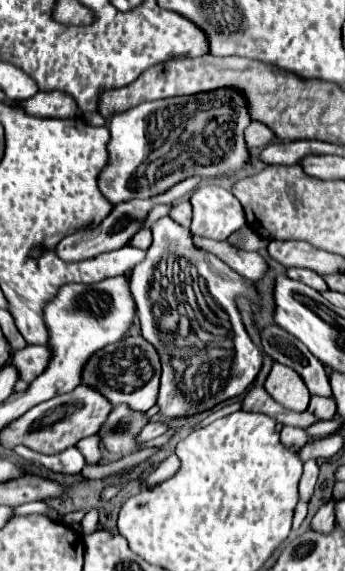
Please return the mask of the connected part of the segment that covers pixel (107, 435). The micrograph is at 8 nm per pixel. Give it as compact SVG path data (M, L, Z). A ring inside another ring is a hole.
M118 405L110 413L110 417L106 419L106 423L98 431L98 435L108 451L120 453L120 455L130 455L136 451L136 447L138 447L136 435L140 433L140 429L146 423L148 423L148 419L144 417L144 413L136 413L124 405Z

